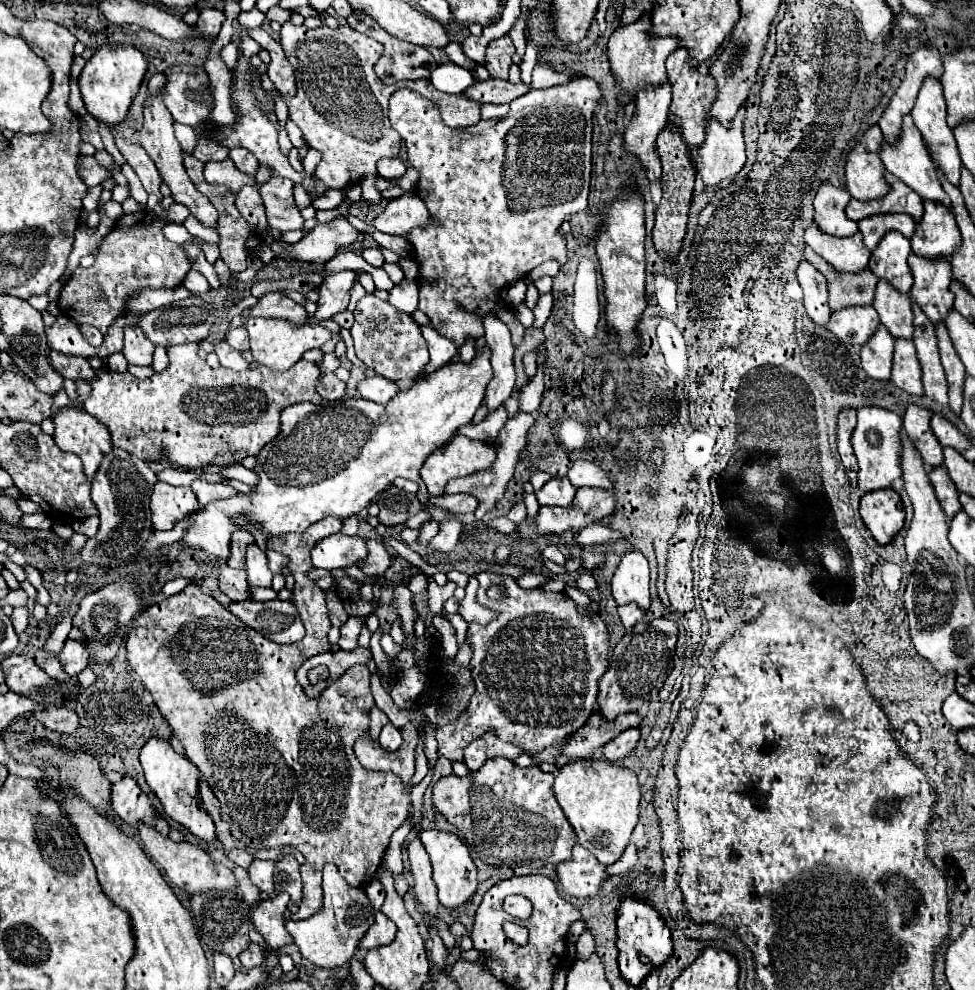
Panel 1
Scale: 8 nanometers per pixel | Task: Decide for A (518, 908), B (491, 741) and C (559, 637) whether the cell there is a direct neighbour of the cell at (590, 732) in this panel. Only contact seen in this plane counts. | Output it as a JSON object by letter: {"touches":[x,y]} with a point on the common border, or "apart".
{"A":"apart","B":"apart","C":{"touches":[585,722]}}

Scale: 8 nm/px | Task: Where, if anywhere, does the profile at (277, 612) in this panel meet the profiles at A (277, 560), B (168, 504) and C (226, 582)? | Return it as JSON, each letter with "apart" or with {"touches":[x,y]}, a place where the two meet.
{"A":"apart","B":"apart","C":{"touches":[241,601]}}

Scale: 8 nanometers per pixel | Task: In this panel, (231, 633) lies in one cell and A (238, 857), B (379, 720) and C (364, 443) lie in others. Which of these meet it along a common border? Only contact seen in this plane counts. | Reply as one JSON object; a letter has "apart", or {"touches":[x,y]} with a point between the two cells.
{"A":{"touches":[244,846]},"B":{"touches":[369,720]},"C":{"touches":[304,530]}}

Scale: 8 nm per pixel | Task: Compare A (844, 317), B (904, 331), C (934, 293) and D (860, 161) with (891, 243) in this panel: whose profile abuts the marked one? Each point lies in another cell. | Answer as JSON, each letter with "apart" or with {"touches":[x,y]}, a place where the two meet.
{"A":"apart","B":{"touches":[893,286]},"C":{"touches":[910,272]},"D":"apart"}

